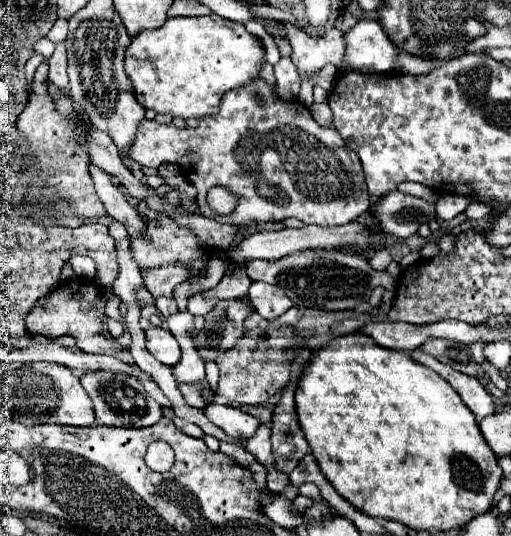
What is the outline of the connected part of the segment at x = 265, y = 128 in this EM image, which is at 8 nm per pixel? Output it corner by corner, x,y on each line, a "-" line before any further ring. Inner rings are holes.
261,77
251,79
239,89
227,91
221,99
221,111
215,117
203,117
195,129
179,129
175,125
159,125
157,121
143,119
137,129
135,145
131,147
131,159
143,167
159,167
159,163
179,165
185,179
197,189
197,205
201,215
229,225
243,225
247,221
283,221
287,217
297,217
305,225
315,223
321,227
333,227
355,221
369,209
371,203
361,161
347,149
339,131
335,127
321,127
303,103
281,99
277,95
277,87
269,85
-
255,95
259,95
265,105
259,105
-
215,185
223,185
239,197
235,213
207,213
205,197
207,191

